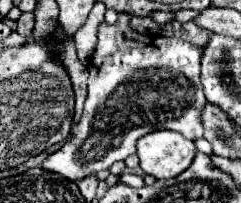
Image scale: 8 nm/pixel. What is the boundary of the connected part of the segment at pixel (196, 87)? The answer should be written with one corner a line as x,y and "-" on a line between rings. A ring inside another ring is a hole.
128,16
118,18
114,26
106,22
100,24
98,30
98,46
94,56
90,58
90,78
88,78
88,96
84,102
82,118
72,126
72,140
66,142
60,150
50,154
40,168
48,172
56,172
66,176
72,182
82,180
84,176
96,174
100,170
108,170
114,162
128,158
134,154
134,144
148,132
154,130
176,130
188,140
202,138
204,128
200,122
200,112
206,104
202,96
200,84
200,60
202,48
180,38
160,38
160,36
146,36
138,34
128,26

